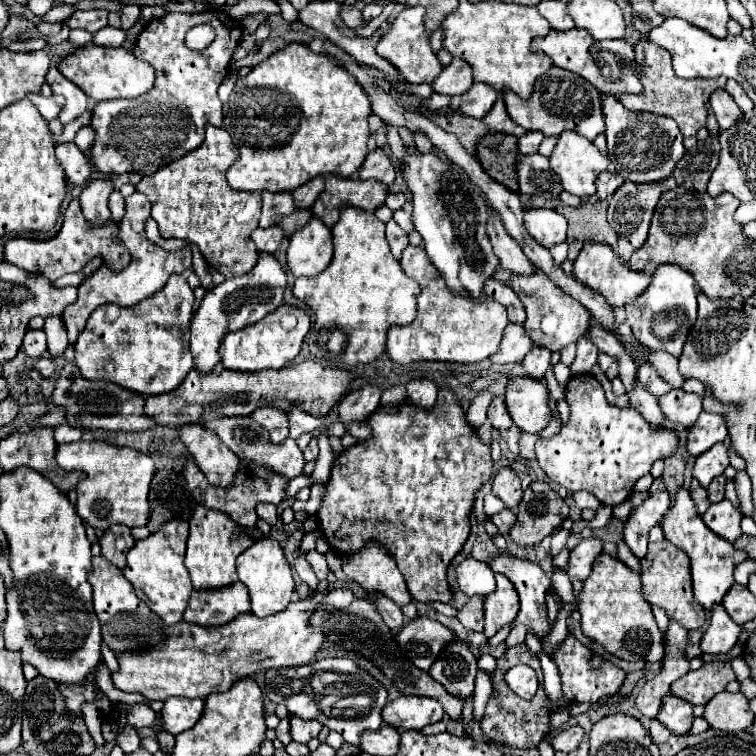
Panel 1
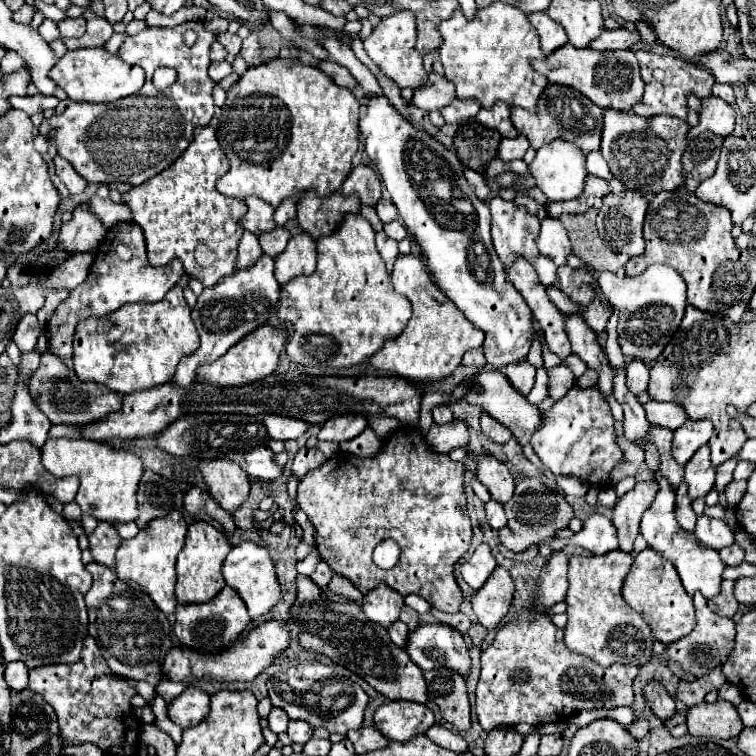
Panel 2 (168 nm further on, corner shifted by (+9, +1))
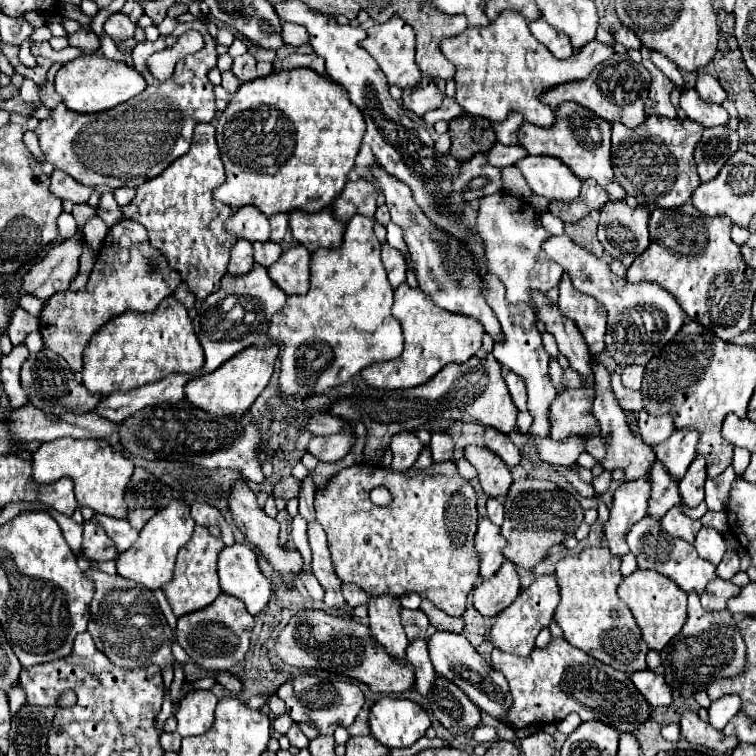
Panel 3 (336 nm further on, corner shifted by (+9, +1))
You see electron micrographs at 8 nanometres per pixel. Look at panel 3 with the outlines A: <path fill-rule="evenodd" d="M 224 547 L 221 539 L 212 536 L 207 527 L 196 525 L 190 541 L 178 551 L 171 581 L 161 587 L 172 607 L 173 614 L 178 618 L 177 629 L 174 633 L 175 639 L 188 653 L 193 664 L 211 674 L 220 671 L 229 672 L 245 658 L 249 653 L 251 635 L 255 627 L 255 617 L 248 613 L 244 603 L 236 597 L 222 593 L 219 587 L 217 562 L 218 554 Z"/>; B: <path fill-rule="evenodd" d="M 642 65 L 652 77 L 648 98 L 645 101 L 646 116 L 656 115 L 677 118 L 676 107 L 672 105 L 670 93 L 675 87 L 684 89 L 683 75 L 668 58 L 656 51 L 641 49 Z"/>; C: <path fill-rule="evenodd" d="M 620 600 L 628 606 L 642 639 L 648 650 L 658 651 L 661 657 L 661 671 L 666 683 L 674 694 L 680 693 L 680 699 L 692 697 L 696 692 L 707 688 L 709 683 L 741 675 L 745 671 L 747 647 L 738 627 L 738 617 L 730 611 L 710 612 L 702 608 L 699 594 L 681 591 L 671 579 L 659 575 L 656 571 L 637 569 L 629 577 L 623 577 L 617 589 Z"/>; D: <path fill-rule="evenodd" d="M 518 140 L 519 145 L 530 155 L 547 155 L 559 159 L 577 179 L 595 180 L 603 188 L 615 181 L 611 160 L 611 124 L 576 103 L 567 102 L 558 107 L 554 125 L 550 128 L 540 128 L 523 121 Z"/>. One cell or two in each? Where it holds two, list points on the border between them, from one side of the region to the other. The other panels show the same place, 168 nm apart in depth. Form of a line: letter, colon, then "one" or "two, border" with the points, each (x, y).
A: two, border (220, 591), (213, 601), (206, 606), (183, 614), (178, 618)
B: two, border (651, 52), (651, 60), (675, 86)
C: two, border (687, 594), (686, 616), (683, 624), (678, 632), (658, 651)
D: one

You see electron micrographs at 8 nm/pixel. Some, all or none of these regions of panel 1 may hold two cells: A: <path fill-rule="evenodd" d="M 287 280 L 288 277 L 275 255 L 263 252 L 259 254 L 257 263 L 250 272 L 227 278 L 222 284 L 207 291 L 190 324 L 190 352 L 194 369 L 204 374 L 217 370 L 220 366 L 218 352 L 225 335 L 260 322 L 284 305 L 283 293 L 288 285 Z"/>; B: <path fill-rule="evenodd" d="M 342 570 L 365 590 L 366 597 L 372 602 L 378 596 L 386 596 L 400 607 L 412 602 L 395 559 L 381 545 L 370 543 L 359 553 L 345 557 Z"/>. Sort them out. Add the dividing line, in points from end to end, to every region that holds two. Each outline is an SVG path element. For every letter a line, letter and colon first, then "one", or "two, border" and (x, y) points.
A: one
B: one

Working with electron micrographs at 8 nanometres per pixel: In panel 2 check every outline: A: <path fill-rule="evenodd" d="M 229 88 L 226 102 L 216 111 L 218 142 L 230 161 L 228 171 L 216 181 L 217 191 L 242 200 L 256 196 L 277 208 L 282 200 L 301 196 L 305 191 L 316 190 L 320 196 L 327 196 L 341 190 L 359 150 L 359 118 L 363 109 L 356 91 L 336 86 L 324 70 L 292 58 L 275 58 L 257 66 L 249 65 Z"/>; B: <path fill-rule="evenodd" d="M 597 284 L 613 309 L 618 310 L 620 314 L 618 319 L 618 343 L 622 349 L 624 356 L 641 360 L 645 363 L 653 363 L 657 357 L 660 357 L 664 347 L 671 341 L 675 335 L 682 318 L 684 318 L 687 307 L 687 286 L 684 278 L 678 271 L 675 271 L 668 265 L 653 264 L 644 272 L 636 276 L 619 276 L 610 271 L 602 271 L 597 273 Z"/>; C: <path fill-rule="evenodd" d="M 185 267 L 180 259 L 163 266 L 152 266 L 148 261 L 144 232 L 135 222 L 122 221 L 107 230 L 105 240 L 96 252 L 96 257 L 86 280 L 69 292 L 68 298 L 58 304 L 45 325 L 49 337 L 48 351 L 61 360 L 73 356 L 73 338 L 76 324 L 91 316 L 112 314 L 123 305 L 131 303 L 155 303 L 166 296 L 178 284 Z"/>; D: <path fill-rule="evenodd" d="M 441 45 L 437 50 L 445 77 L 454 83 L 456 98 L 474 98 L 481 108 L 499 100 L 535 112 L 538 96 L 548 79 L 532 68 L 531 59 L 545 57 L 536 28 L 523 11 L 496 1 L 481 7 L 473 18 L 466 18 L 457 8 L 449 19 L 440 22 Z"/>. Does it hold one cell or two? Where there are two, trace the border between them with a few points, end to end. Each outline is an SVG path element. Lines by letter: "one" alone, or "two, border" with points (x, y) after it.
A: one
B: one
C: one
D: one

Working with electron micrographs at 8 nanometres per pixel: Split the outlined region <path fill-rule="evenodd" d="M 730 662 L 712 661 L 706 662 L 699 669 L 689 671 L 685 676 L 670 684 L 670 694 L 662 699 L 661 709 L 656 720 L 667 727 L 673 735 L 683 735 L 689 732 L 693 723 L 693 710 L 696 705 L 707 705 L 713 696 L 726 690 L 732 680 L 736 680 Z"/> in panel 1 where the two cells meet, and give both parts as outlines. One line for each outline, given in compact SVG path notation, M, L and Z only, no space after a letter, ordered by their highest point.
M706 662L699 669L689 671L685 676L670 684L670 694L673 694L689 704L707 705L713 696L726 690L732 680L736 680L730 662Z
M666 694L656 720L667 727L673 735L687 734L693 723L693 710L694 706L686 700Z

